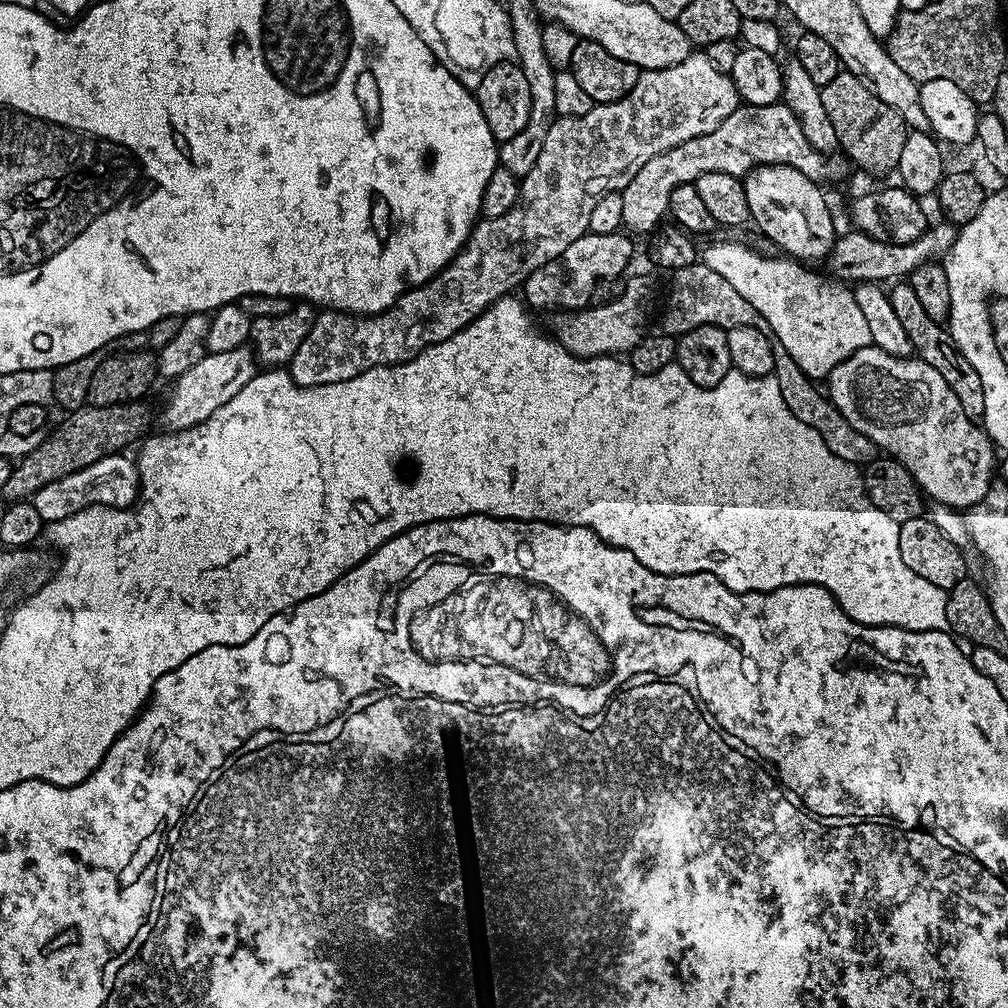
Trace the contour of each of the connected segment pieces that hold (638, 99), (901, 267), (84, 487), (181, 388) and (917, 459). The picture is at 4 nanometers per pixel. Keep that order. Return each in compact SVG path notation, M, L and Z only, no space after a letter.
M696 50L674 66L641 71L634 90L630 90L620 100L609 104L593 103L592 109L581 116L557 118L550 130L546 130L546 139L542 151L538 153L538 162L534 162L534 170L530 170L530 174L521 179L520 199L515 208L502 218L481 219L477 222L472 227L468 241L451 264L447 264L426 283L409 288L393 308L387 308L385 312L378 312L374 316L353 316L335 310L321 311L314 326L310 326L310 334L306 334L302 346L298 346L290 362L292 380L304 388L342 382L362 374L367 368L377 368L380 364L402 364L417 356L422 348L458 334L467 324L476 321L499 296L515 293L523 285L524 279L534 274L534 270L546 266L551 260L557 260L562 250L570 246L570 242L584 235L588 231L590 210L594 210L594 202L598 202L598 198L611 192L623 192L634 174L638 174L638 170L642 170L650 158L682 142L690 142L690 138L710 134L714 126L721 124L741 104L731 75L718 70L718 66L710 62L707 54Z
M951 222L939 223L933 223L921 234L920 238L905 244L878 241L864 232L851 230L852 232L846 233L845 236L843 233L832 245L832 251L828 253L826 263L828 263L829 270L833 272L831 275L840 282L848 282L844 280L896 282L901 278L908 278L916 267L947 257L952 243L956 240L958 228Z
M127 455L107 456L74 474L66 474L61 480L42 486L30 497L34 510L46 522L70 518L78 510L89 508L92 504L105 504L111 508L131 508L140 495L140 475L135 463L127 460Z
M251 347L235 348L229 352L209 352L202 362L190 366L190 370L186 370L186 374L182 374L171 385L172 393L164 404L164 424L168 427L165 429L177 433L201 424L210 414L214 414L214 410L230 402L230 398L234 398L234 394L238 394L246 382L256 377L257 371L258 361Z
M869 346L834 366L827 376L826 385L826 396L841 412L842 418L846 418L854 430L870 438L881 453L897 460L916 479L929 501L957 510L967 510L983 502L998 468L997 449L983 427L962 410L958 394L950 390L946 378L942 378L934 366L919 358L895 357L878 347Z

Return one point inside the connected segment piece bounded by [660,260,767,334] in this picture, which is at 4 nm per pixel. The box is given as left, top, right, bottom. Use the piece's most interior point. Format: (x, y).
(699, 296)

